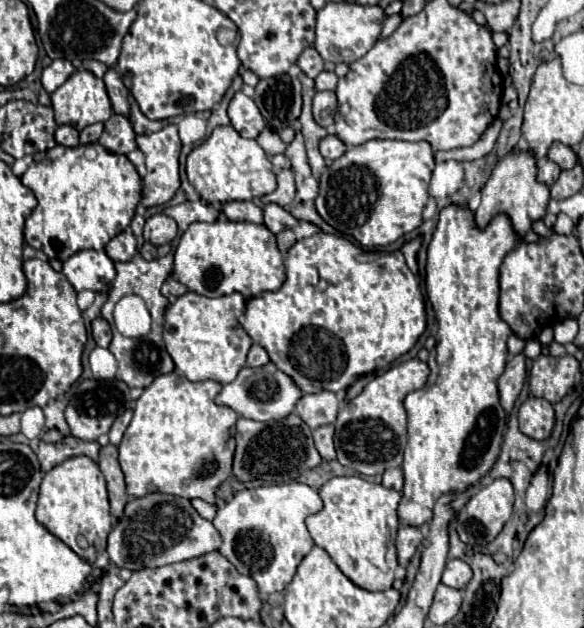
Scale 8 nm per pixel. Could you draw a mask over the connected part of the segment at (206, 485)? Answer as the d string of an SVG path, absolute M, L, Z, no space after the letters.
M173 371L157 377L151 387L137 399L133 421L127 427L123 441L119 443L119 465L125 475L127 493L133 497L143 497L153 491L179 495L187 499L203 499L215 503L217 487L231 475L231 463L235 453L235 443L229 443L231 431L237 421L237 413L229 407L215 405L215 395L221 391L217 381L193 383L183 373Z

